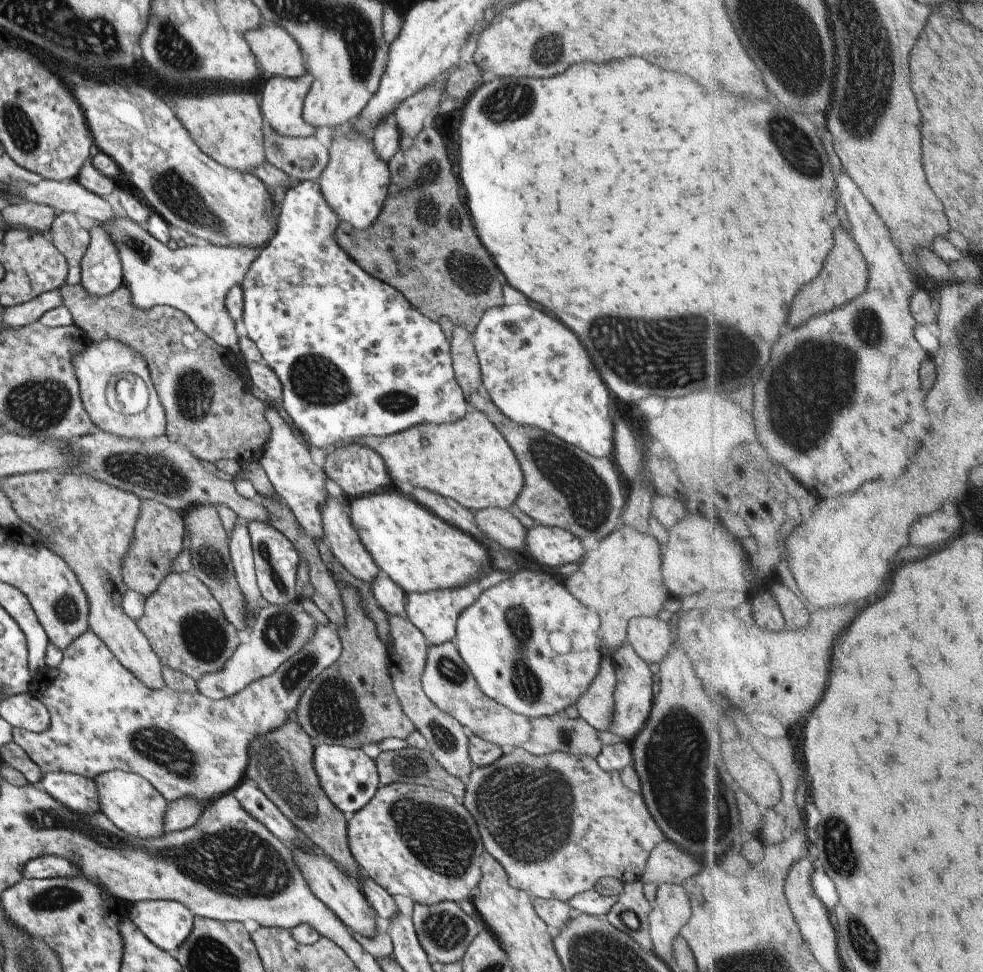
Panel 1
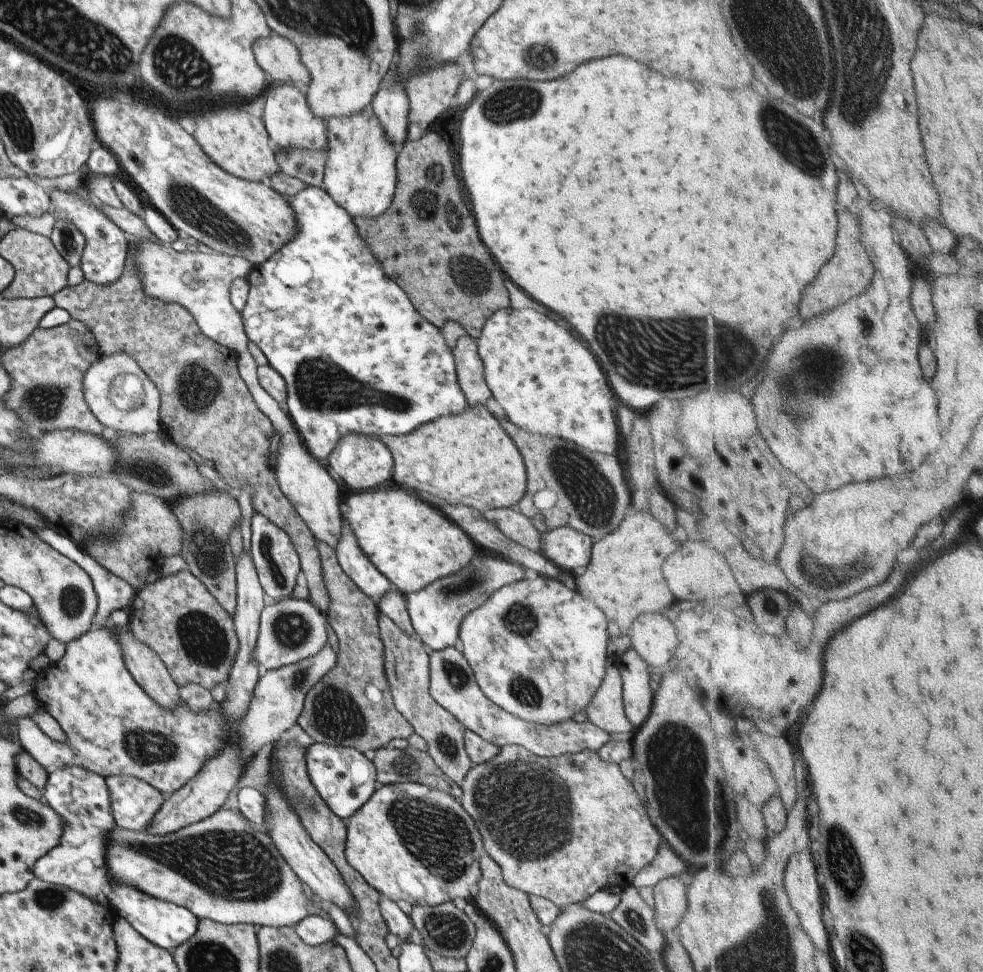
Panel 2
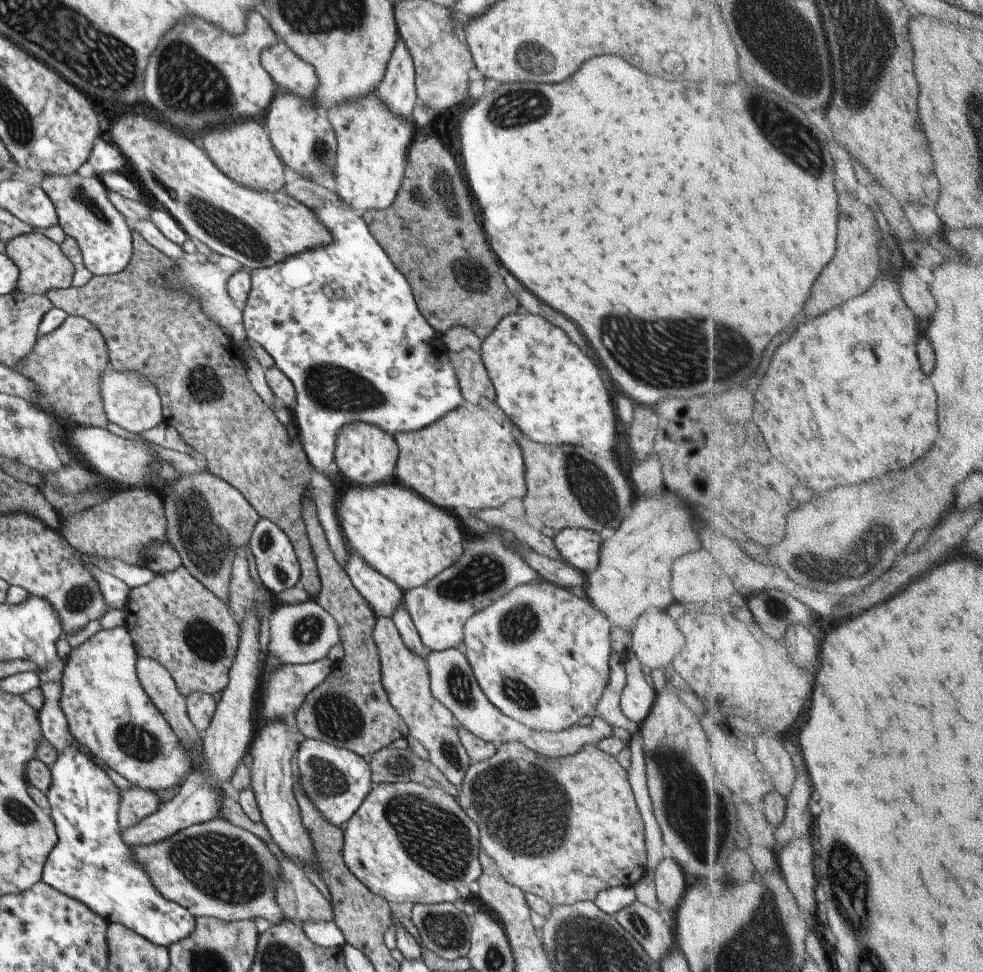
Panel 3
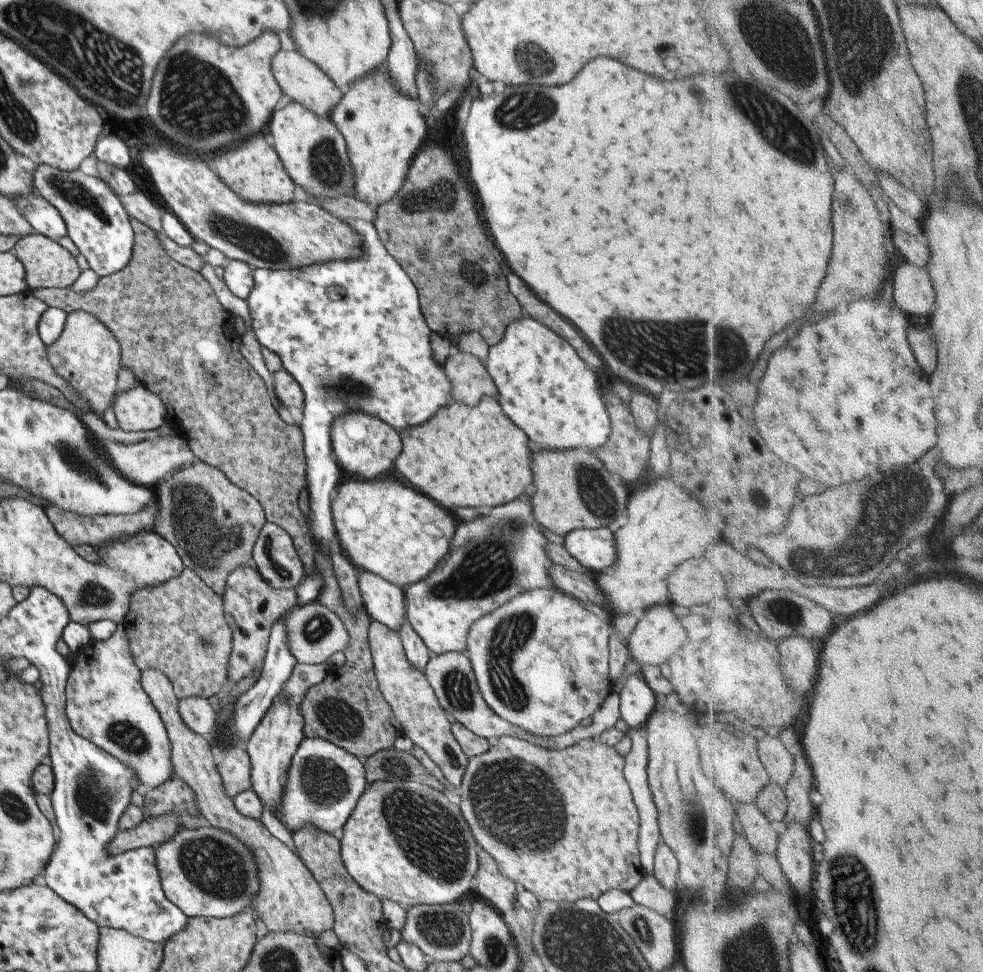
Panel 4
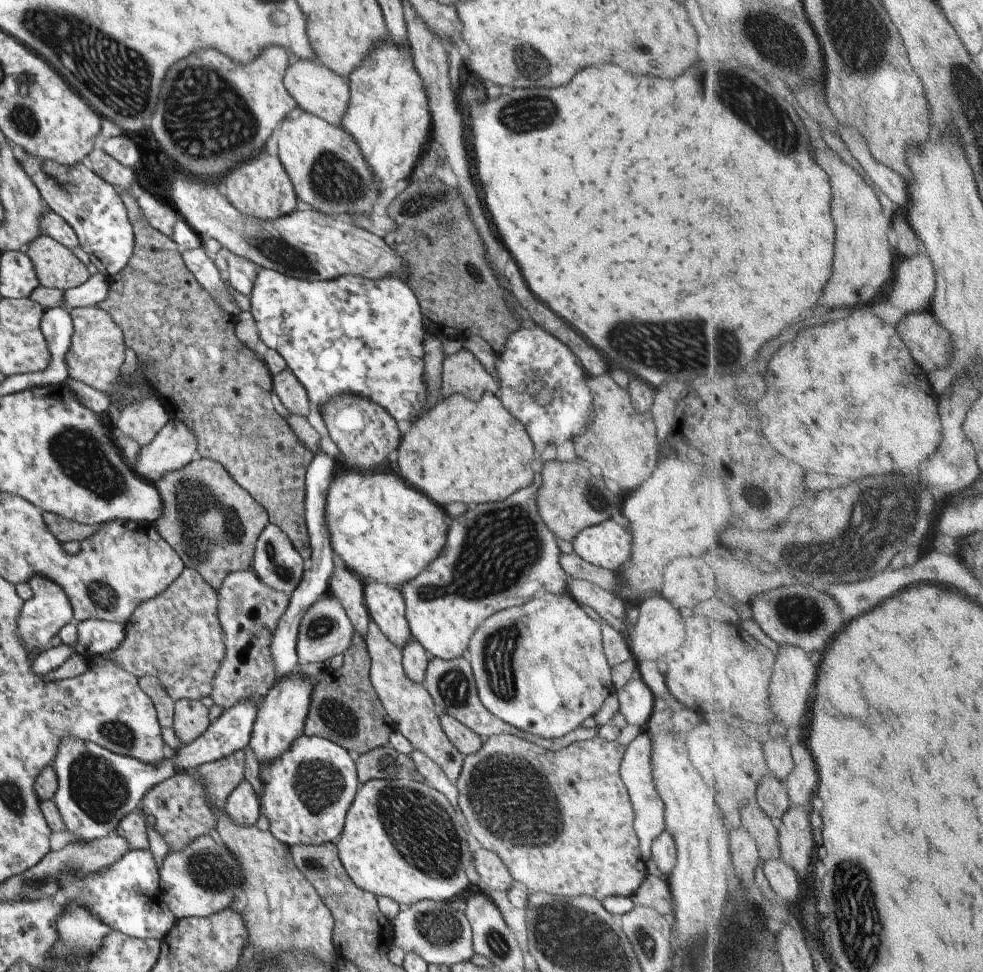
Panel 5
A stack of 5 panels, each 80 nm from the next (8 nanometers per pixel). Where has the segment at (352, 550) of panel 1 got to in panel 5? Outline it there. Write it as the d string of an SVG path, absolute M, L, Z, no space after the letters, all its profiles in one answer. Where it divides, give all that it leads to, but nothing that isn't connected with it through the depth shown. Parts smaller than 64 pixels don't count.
M365 580L362 583L364 607L369 620L377 625L377 628L383 633L383 636L387 637L387 640L391 641L391 644L396 645L397 648L402 648L410 639L410 632L404 615L404 602L401 593L397 590L397 587L375 582L375 580Z

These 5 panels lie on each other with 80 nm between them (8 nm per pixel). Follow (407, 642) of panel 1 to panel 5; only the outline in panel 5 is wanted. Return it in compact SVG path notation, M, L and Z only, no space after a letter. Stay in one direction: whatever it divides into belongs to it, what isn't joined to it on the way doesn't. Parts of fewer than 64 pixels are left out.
M371 620L364 638L364 644L370 660L368 670L370 682L393 730L399 731L409 741L413 749L418 750L429 760L435 762L443 770L447 780L455 785L457 776L461 772L464 755L459 754L450 740L447 740L438 716L433 714L434 704L429 693L422 685L411 682L405 676L402 667L401 648L391 644L391 641L383 636L383 633Z

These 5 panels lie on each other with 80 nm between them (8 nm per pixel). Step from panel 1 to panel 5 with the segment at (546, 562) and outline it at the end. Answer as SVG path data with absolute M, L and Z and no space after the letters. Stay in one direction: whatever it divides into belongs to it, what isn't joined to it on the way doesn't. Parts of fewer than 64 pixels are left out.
M609 519L577 532L571 546L581 560L617 572L631 556L629 538L631 534L625 527Z

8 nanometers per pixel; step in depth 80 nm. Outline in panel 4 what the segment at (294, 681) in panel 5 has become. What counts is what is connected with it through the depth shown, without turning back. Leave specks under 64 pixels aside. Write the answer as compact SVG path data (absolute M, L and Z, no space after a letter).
M276 698L265 716L259 720L249 739L243 744L250 763L250 789L261 804L268 807L270 814L279 820L279 800L287 780L287 770L303 737L303 718L299 714L299 702L287 698Z

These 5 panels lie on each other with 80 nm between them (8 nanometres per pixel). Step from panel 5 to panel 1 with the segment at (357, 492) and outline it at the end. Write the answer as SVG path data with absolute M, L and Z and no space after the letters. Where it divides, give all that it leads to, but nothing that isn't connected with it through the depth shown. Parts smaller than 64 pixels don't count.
M392 488L350 499L347 508L351 525L375 567L393 580L404 595L463 588L463 584L471 584L491 566L488 552L479 540L423 510L402 491Z

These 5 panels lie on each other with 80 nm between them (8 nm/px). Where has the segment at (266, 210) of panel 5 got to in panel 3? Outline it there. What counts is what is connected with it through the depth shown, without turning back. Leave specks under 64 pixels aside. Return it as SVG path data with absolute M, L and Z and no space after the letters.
M253 118L235 120L231 124L223 124L223 128L205 132L201 136L201 146L207 158L215 164L215 168L237 185L243 184L253 191L276 192L285 184L280 159L261 124Z

